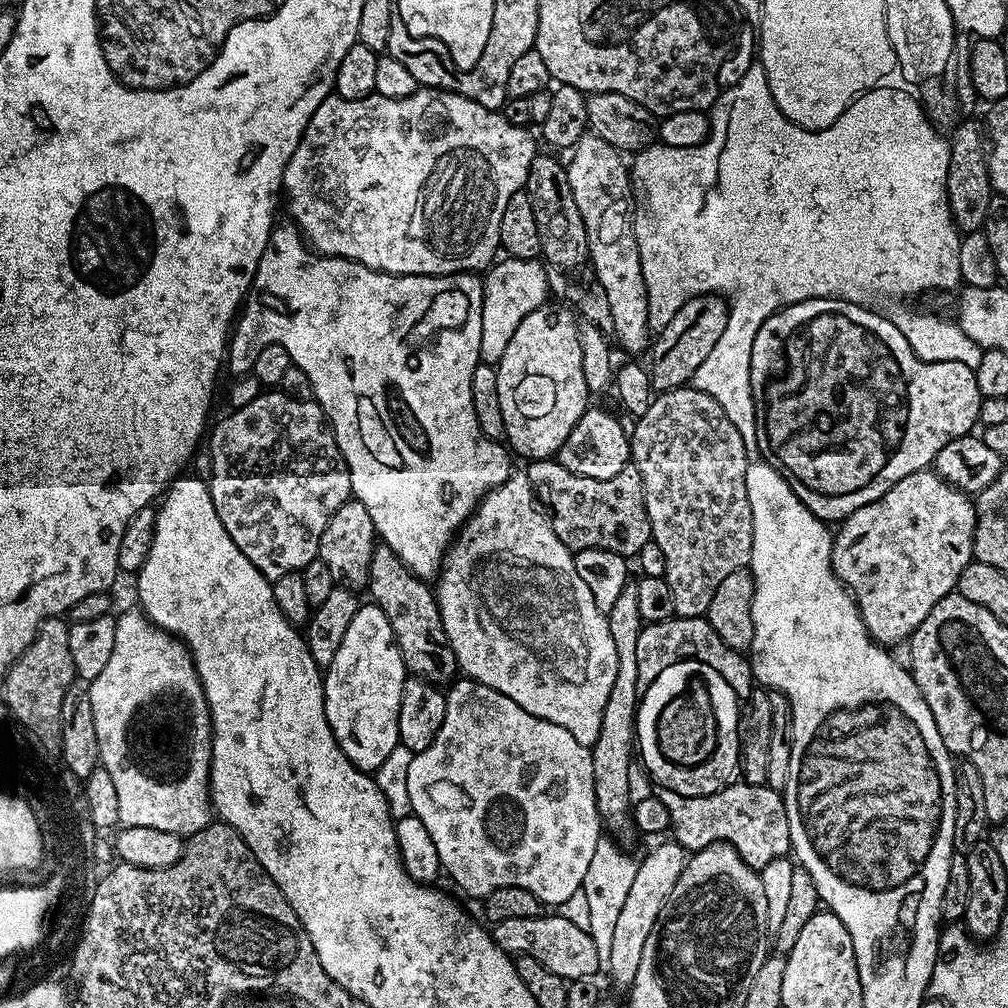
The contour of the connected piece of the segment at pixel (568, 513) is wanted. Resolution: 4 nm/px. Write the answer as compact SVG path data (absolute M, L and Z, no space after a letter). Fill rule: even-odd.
M559 459L533 460L526 468L536 501L544 509L554 534L573 553L587 548L610 550L625 558L639 557L642 546L651 541L652 527L646 514L642 474L629 463L614 478L582 478L570 474Z

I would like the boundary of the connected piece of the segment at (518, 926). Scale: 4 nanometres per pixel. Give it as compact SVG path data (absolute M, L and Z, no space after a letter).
M557 914L497 920L490 934L496 939L499 951L507 952L513 958L517 956L538 958L538 962L542 962L546 970L554 970L554 974L558 974L566 981L586 980L595 977L601 971L597 947L594 946L591 934Z

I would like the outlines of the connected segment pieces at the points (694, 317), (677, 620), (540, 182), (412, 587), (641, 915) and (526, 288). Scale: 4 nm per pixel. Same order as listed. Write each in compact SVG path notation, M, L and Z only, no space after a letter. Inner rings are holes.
M719 294L695 296L685 302L670 318L669 324L661 329L651 341L650 371L653 393L659 394L685 387L698 370L698 366L702 366L702 362L710 358L710 350L718 346L718 338L722 338L722 330L726 330L727 321L728 301Z
M676 616L666 622L645 624L638 634L638 686L641 690L651 686L654 679L654 666L660 664L662 658L680 658L680 656L704 656L716 673L722 674L723 681L738 694L751 693L754 688L754 677L749 657L743 652L736 652L708 625L704 616ZM724 656L724 658L716 658Z
M538 154L531 162L524 191L533 207L541 257L545 263L563 272L585 267L589 263L589 242L585 223L570 190L567 167L552 156Z
M382 542L377 543L374 554L370 558L370 574L368 575L367 595L370 594L371 603L386 614L386 622L396 635L396 645L402 654L405 669L415 679L423 680L425 684L433 686L448 686L457 679L458 669L456 655L446 638L446 630L442 626L440 607L436 605L435 591L419 576L413 574Z
M675 842L658 845L645 860L639 861L611 943L610 966L606 972L614 983L630 986L634 982L634 974L638 974L638 966L642 963L642 946L646 946L646 938L650 938L650 930L654 930L654 922L658 922L658 914L670 898L670 890L674 890L685 863L686 849Z
M509 257L502 260L497 261L483 279L482 339L479 342L479 352L481 361L493 366L499 363L519 323L526 315L540 308L550 294L546 266L541 259Z

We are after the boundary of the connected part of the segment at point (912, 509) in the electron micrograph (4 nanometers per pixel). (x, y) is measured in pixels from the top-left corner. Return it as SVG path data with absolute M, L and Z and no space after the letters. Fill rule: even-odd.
M935 471L915 472L898 482L882 498L854 510L835 529L832 569L856 601L862 622L881 646L905 643L942 598L953 592L962 570L973 560L976 505L969 493L948 484Z

